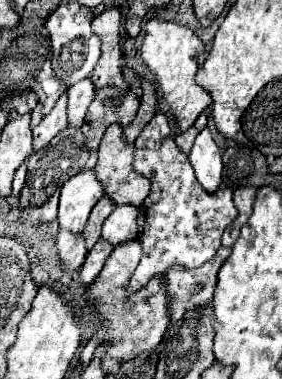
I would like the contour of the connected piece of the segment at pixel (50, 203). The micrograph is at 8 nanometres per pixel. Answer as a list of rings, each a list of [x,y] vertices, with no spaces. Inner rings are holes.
[[[67,126],[65,130],[61,130],[43,150],[37,150],[29,160],[29,172],[27,172],[27,180],[25,186],[21,190],[19,202],[25,208],[25,216],[23,222],[29,226],[35,224],[43,224],[43,222],[51,222],[57,218],[57,202],[59,202],[59,192],[61,186],[67,178],[75,176],[77,172],[83,170],[83,166],[89,160],[89,150],[85,146],[85,134],[81,128],[73,128]]]

